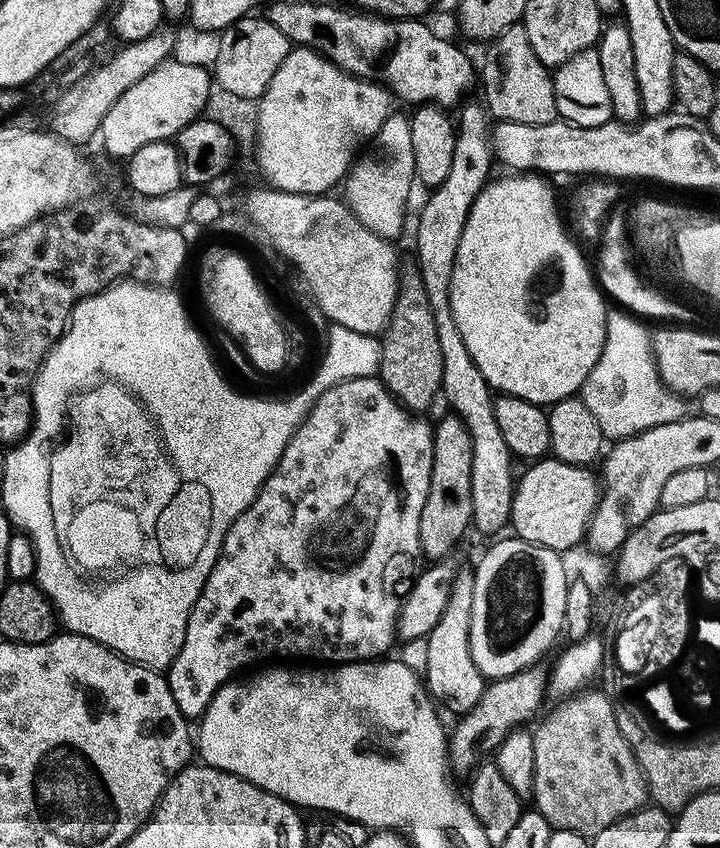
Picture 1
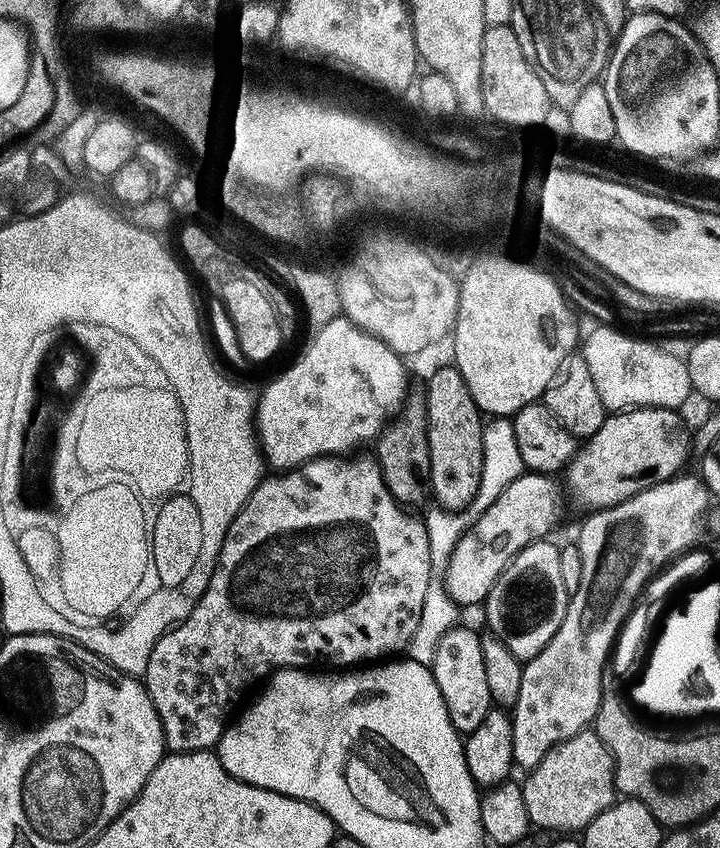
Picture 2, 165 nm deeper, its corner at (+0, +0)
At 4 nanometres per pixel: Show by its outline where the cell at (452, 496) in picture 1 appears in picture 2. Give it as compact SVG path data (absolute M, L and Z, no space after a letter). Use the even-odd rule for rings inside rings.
M455 366L440 368L423 389L428 415L430 442L430 496L448 512L467 509L479 490L483 464L483 432L485 421L480 407L474 402L460 369Z

